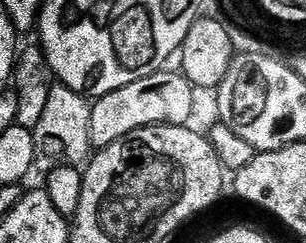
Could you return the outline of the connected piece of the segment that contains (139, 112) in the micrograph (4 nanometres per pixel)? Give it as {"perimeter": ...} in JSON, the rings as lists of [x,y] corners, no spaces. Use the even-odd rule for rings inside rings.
{"perimeter":[[[160,71],[137,79],[91,105],[89,135],[92,146],[101,150],[117,139],[150,125],[187,125],[195,109],[196,90],[182,72]]]}

